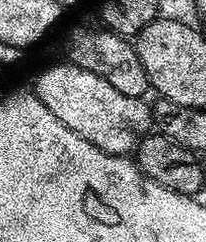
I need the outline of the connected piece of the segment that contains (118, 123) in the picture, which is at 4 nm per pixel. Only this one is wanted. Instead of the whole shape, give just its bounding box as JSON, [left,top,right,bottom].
[32,63,152,155]

